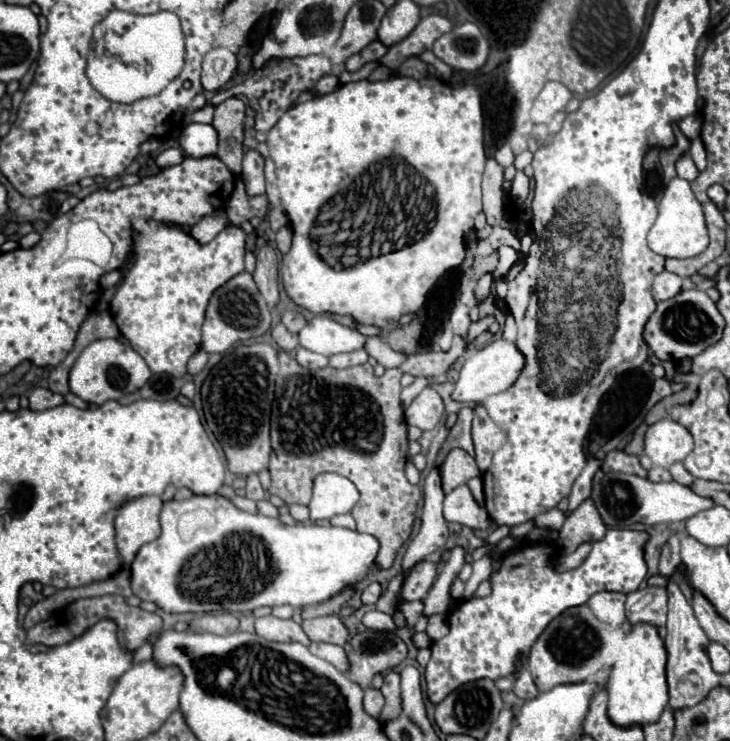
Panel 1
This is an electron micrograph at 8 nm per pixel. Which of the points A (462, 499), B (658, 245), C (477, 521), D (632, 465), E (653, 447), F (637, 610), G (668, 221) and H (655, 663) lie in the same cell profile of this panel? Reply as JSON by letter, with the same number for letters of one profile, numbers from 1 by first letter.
{"A":1,"B":2,"C":1,"D":3,"E":4,"F":5,"G":2,"H":6}

